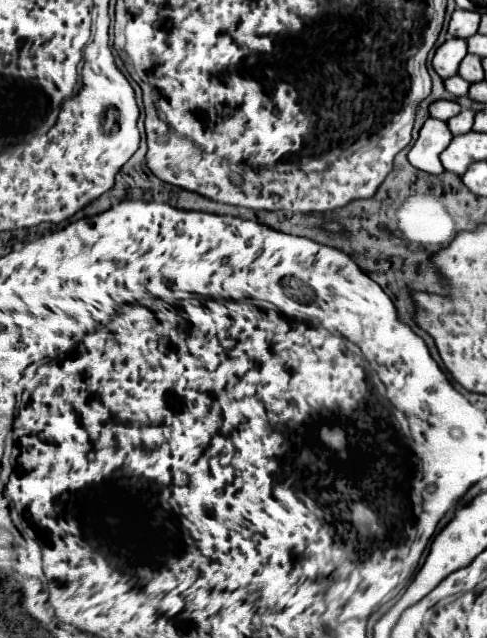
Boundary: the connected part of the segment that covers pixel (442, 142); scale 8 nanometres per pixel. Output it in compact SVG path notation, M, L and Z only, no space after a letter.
M429 117L419 131L419 139L409 151L409 163L431 175L443 173L445 169L439 161L439 155L447 149L451 139L453 135L447 131L447 125L439 119Z

